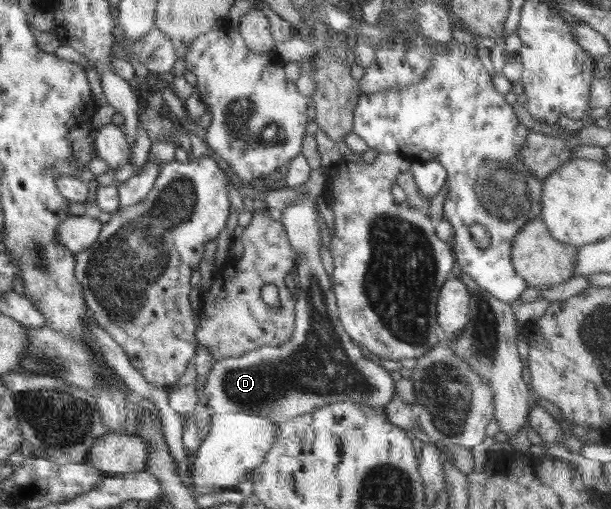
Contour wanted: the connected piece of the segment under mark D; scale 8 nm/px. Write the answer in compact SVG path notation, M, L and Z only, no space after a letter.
M306 192L299 193L303 197L284 209L281 219L289 246L304 256L294 268L298 274L294 333L278 347L262 346L241 356L213 361L204 389L212 414L258 413L282 423L337 401L385 408L395 394L390 372L366 358L341 324L332 281L319 256L323 243L315 200L304 196Z

